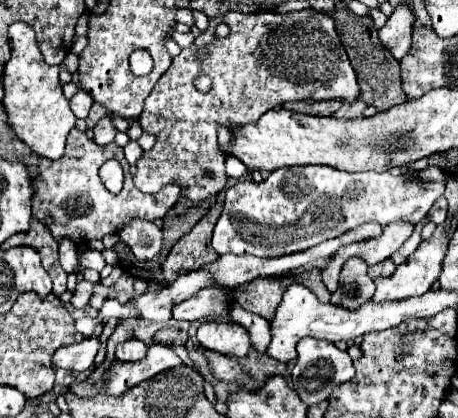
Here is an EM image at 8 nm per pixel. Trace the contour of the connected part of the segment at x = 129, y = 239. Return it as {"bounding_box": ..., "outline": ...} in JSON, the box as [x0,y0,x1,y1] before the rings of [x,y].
{"bounding_box":[119,218,163,260],"outline":[[[133,218],[123,226],[119,236],[139,260],[153,260],[161,252],[163,232],[149,220]]]}

